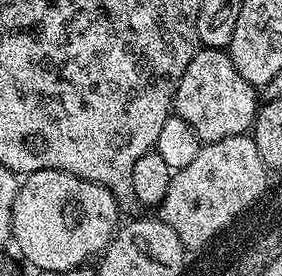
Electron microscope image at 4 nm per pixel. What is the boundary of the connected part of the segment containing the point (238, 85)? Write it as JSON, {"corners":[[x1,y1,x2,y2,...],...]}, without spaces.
{"corners":[[196,48,193,59,189,59,189,67,185,67,181,79,173,87,174,116,185,119,203,143,244,136,254,126,260,104,256,86,241,79,241,71,233,67,227,49]]}

